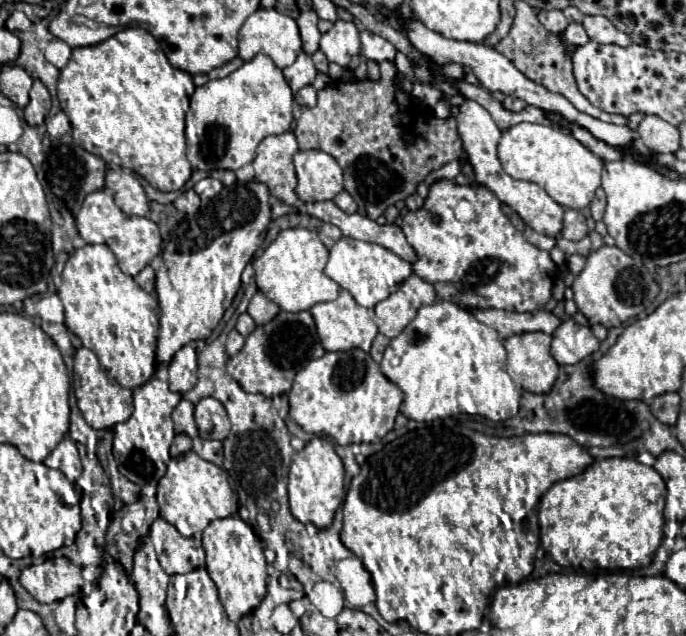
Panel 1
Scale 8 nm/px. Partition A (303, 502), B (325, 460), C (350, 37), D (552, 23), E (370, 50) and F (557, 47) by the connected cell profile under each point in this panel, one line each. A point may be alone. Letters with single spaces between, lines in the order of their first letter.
A B
C
D
E
F

